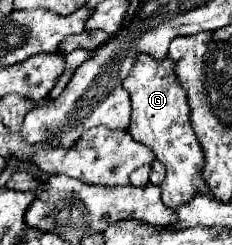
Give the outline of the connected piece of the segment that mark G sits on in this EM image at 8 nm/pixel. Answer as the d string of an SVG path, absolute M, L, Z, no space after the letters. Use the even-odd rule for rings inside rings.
M149 54L135 56L135 64L129 76L123 80L123 88L129 92L133 108L129 134L133 136L135 142L151 148L157 160L167 168L167 176L161 182L163 204L169 208L177 208L203 192L215 198L201 176L203 148L191 128L189 120L191 110L187 104L187 92L183 92L181 82L175 76L175 62L169 56L163 60L155 60Z

